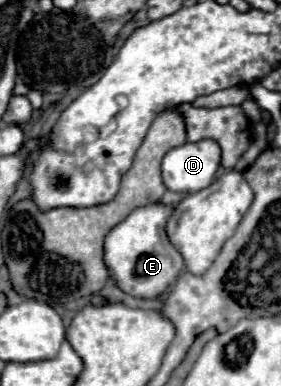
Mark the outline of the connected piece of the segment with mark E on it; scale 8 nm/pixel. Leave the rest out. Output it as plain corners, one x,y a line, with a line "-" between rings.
147,204
135,208
121,224
117,224
105,238
105,264
111,270
111,276
117,280
117,286
139,298
153,298
161,294
183,270
183,256
169,242
165,234
167,220
173,214
173,206
165,204

